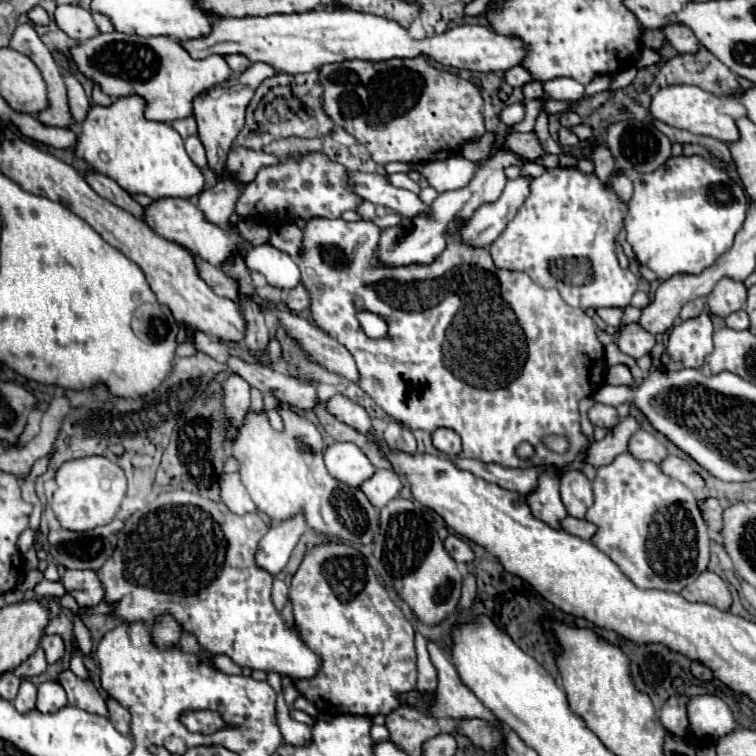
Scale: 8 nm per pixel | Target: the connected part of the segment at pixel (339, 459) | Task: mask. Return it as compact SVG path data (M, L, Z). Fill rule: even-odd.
M349 441L333 443L327 447L325 465L335 479L355 489L359 489L375 473L375 465L367 459L367 455Z

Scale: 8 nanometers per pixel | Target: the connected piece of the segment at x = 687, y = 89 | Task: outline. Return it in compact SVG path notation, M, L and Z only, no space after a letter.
M673 85L673 87L665 87L659 89L653 97L651 97L651 115L671 127L679 127L679 129L687 129L695 135L707 135L719 141L737 141L739 133L735 127L735 119L729 117L727 113L723 113L721 107L721 99L713 97L713 93L705 93L701 87L695 85Z

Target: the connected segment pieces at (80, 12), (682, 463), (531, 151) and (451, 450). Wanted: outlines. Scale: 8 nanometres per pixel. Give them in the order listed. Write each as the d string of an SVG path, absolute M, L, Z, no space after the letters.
M61 5L55 11L55 23L75 41L87 41L99 35L99 29L89 11L75 5Z
M669 455L663 463L661 463L661 469L663 473L667 473L669 477L673 479L679 479L681 483L689 485L689 489L693 489L695 493L699 493L703 487L705 487L705 481L699 473L693 471L693 467L685 461L685 459L679 459L675 455Z
M509 131L503 135L501 143L505 147L509 147L513 153L533 161L537 157L543 157L545 153L541 151L541 145L539 145L539 139L535 133L515 133L515 131Z
M445 427L435 429L431 433L431 439L433 439L433 445L449 457L457 457L461 453L461 437L453 429L445 429Z

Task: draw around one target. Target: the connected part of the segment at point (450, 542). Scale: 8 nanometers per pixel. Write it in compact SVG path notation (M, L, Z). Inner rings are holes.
M449 535L449 537L445 539L445 547L447 547L449 555L451 555L457 563L471 563L473 557L475 557L473 551L471 551L471 547L469 547L469 543L463 541L463 539L457 537L457 535Z

